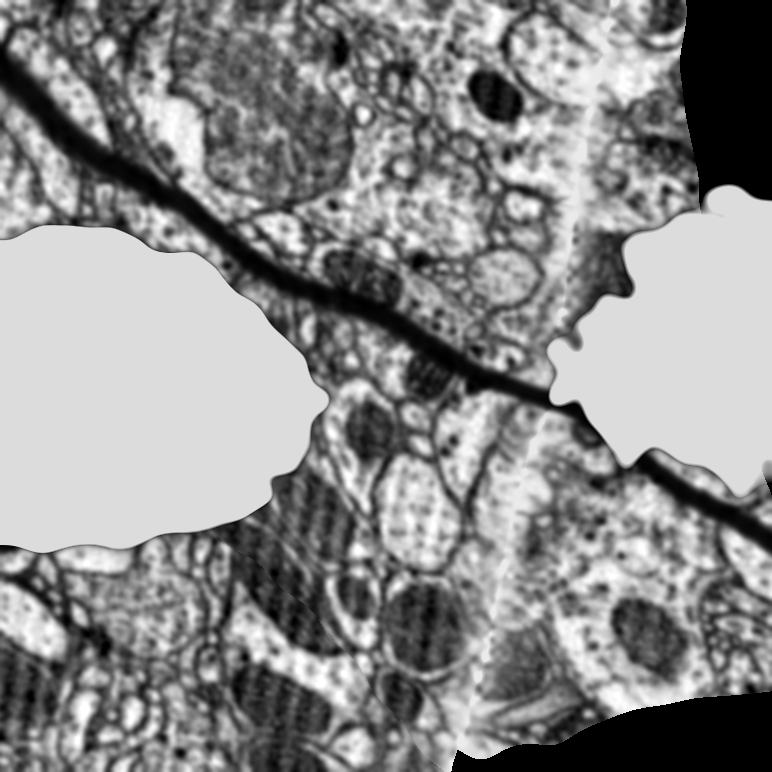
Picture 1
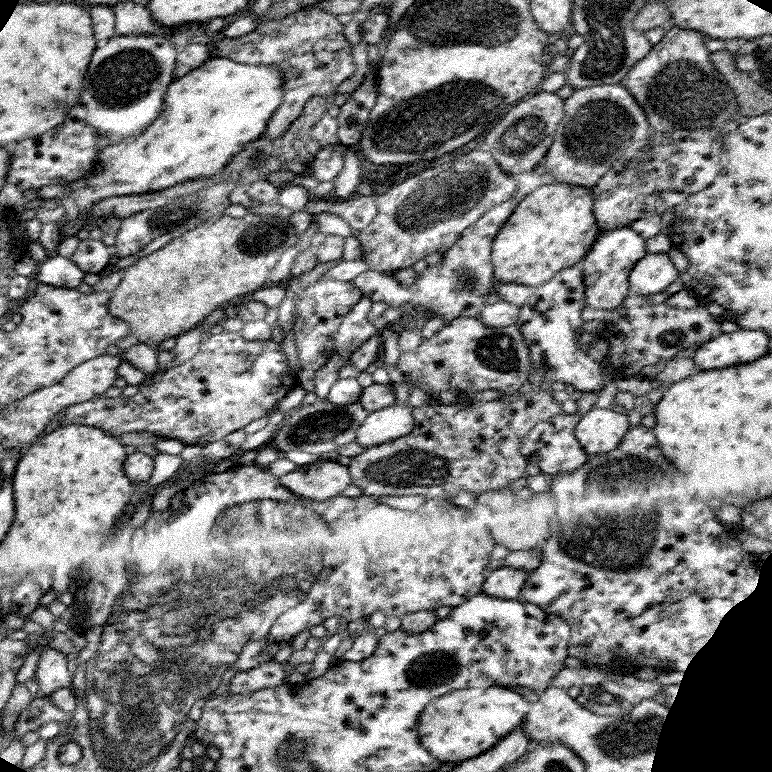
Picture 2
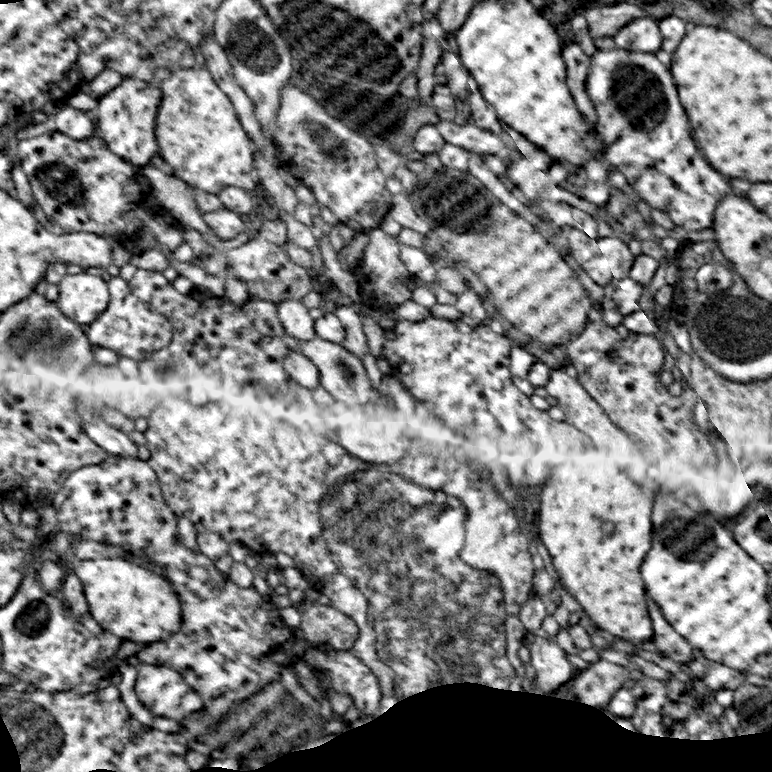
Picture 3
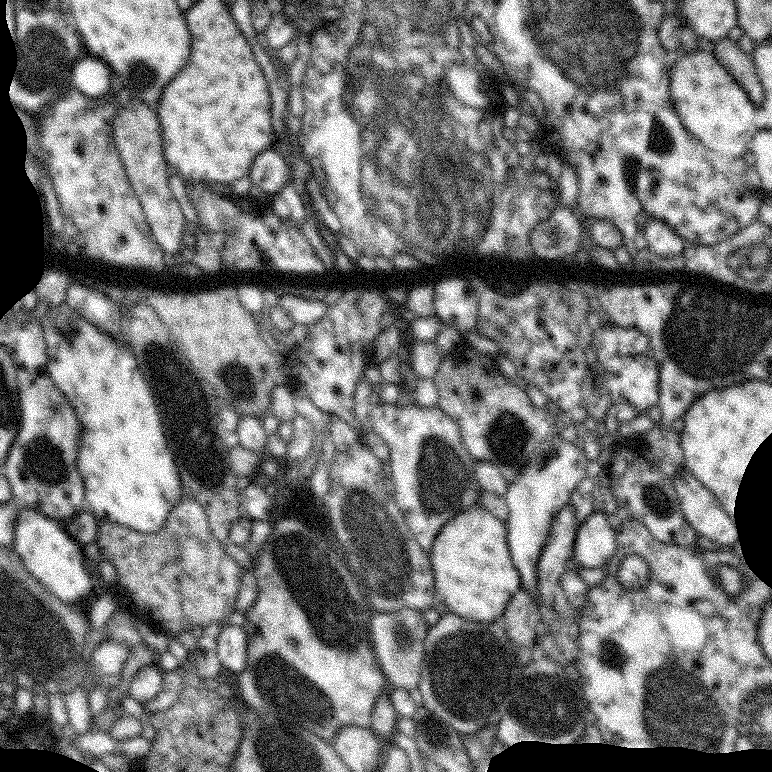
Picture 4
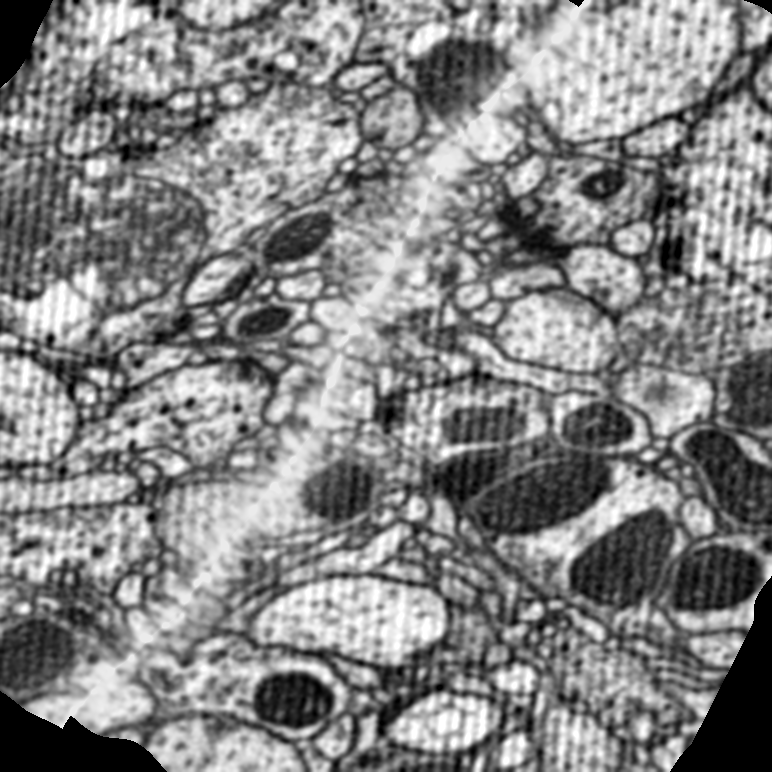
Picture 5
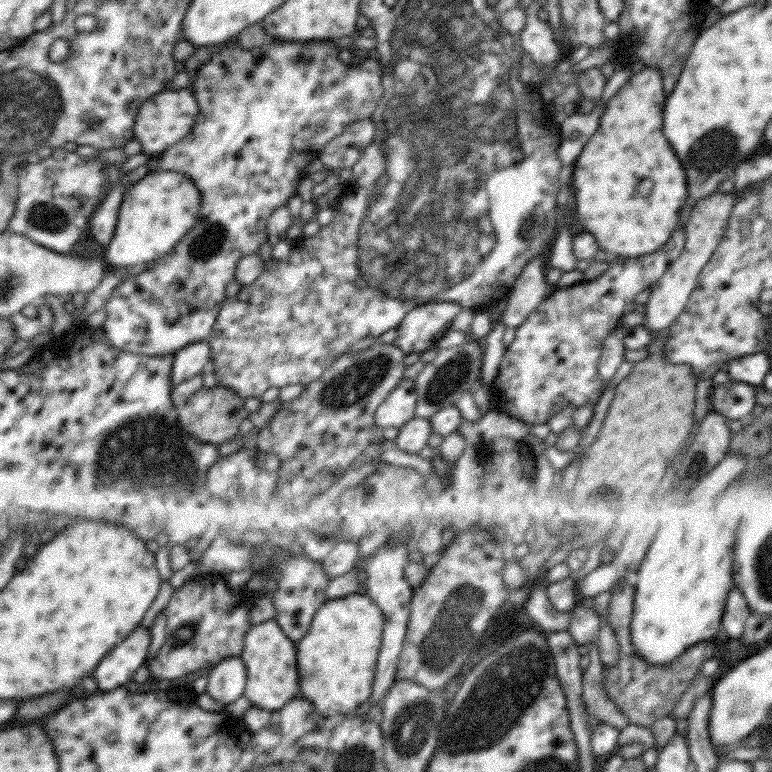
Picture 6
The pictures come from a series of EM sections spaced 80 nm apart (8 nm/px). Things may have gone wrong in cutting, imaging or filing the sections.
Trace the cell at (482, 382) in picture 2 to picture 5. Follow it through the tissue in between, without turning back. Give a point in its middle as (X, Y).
(410, 295)

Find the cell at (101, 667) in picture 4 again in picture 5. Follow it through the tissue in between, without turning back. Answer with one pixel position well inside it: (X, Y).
(516, 748)

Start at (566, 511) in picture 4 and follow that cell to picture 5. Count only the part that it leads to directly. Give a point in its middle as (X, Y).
(615, 280)

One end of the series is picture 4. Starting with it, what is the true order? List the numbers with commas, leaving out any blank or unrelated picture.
4, 1, 2, 6, 5, 3

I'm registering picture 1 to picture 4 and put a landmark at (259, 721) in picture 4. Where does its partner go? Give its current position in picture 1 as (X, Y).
(249, 733)

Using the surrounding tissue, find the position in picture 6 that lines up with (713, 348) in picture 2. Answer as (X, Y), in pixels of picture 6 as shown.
(140, 647)

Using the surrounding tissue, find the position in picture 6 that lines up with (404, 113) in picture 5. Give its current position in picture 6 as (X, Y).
(198, 427)

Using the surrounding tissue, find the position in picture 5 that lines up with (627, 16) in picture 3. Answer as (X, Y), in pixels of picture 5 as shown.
(358, 737)

